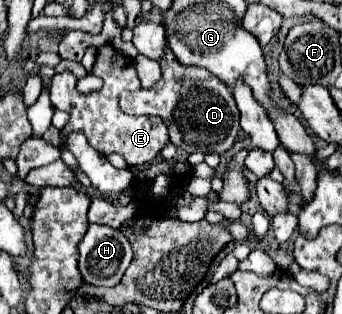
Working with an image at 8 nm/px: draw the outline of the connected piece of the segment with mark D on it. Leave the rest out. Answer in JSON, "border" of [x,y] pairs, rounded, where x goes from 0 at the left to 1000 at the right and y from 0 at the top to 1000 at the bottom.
{"border":[[[488,153],[488,178],[471,191],[477,242],[471,255],[436,280],[406,293],[360,293],[348,306],[348,338],[365,363],[412,369],[471,369],[494,408],[500,452],[518,471],[535,471],[541,484],[629,484],[652,490],[664,484],[693,439],[699,420],[699,344],[687,331],[687,312],[675,287],[640,261],[617,229],[594,217],[547,217],[529,210],[512,178]]]}

